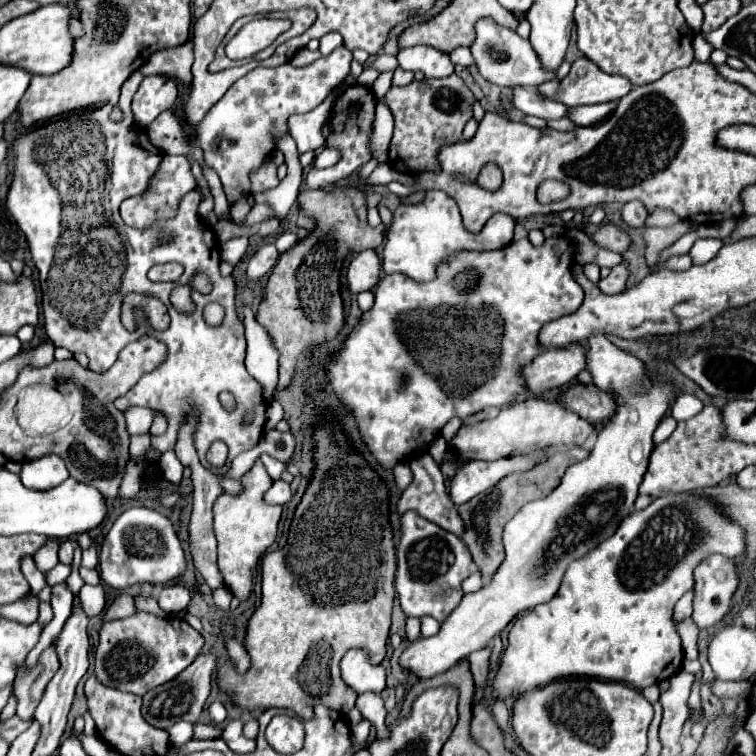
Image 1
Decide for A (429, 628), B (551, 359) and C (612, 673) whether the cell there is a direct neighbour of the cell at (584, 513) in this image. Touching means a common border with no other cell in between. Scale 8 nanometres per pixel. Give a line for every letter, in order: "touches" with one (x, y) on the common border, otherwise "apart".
A: touches (433, 635)
B: touches (584, 356)
C: touches (567, 568)

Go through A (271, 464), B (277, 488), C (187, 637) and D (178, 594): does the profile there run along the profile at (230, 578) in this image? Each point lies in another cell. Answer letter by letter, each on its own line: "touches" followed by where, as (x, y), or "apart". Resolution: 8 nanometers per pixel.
A: touches (266, 469)
B: touches (266, 501)
C: apart
D: apart

